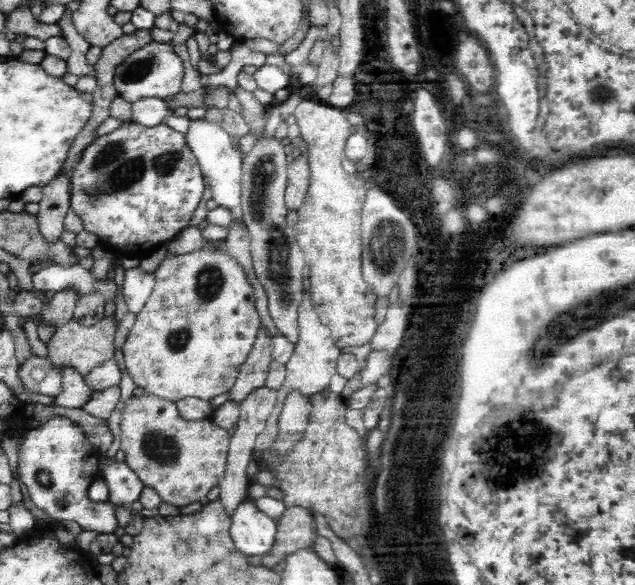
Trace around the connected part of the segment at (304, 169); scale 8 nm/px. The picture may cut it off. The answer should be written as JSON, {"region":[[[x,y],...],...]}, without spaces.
{"region":[[[299,156],[288,164],[286,181],[286,206],[289,211],[298,211],[304,202],[309,185],[307,156]]]}

